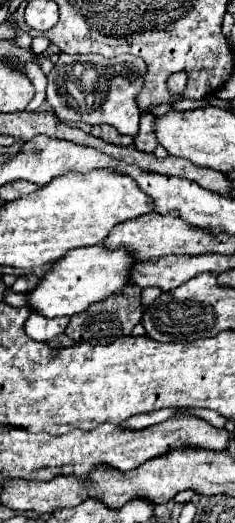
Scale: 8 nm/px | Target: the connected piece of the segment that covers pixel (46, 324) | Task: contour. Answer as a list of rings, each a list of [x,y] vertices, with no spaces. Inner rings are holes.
[[[32,311],[24,323],[24,329],[26,329],[28,337],[32,337],[34,341],[48,341],[48,339],[62,335],[66,325],[68,325],[68,317],[48,319],[48,317],[42,317],[40,313]]]

